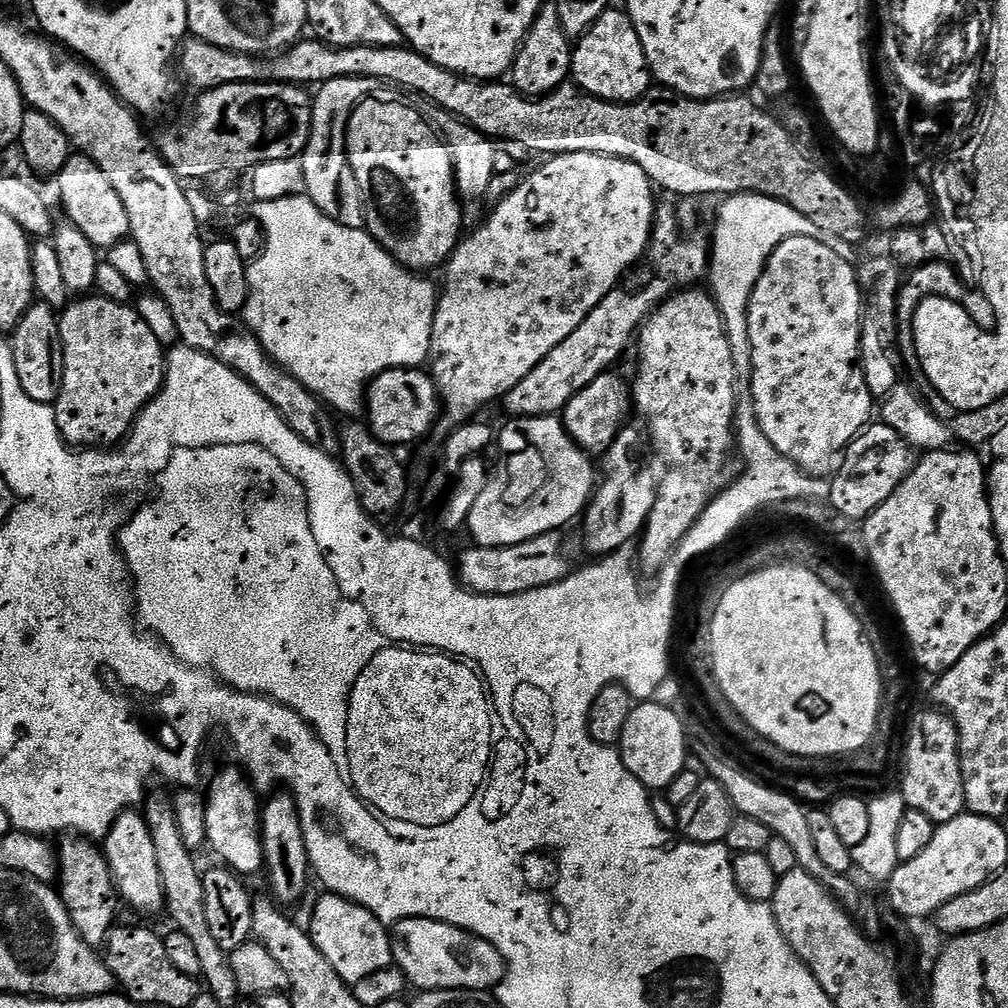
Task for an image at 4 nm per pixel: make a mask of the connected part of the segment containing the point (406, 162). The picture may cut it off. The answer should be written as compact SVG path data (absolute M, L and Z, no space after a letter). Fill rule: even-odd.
M365 98L356 105L348 123L348 168L364 199L366 230L399 264L413 270L428 270L445 263L462 239L461 197L456 190L452 152L441 133L416 108Z

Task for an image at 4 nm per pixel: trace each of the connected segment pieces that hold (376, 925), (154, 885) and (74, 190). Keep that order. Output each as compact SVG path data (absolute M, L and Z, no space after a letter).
M324 894L312 908L310 935L314 946L322 950L326 962L351 986L370 974L393 967L392 937L389 929L370 910L344 896Z
M129 810L122 813L108 831L108 835L103 837L102 851L112 870L116 891L127 907L129 904L134 911L145 912L148 916L165 911L162 873L158 870L154 838L150 838L150 826L144 820L143 811Z
M73 154L66 162L66 166L60 171L58 177L60 183L60 200L64 203L64 212L67 223L73 224L86 238L90 238L92 245L97 250L107 250L129 239L130 218L126 214L126 206L122 206L122 198L118 198L118 190L98 170L98 162L94 162L89 156Z

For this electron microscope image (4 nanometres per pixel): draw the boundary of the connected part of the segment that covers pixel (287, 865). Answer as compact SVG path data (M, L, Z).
M277 791L272 798L273 800L269 804L265 803L262 808L261 835L264 842L264 868L266 873L268 872L268 884L272 887L270 892L276 903L289 906L288 904L298 903L308 892L310 865L306 838L302 830L300 810L291 791Z

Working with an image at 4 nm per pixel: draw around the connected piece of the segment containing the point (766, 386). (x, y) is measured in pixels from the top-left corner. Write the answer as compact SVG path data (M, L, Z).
M791 236L781 242L770 254L762 274L752 291L750 306L748 307L748 325L750 326L750 346L752 347L752 382L750 385L750 399L754 406L756 425L770 438L770 444L778 450L796 467L802 469L805 474L817 478L831 478L842 466L844 454L856 440L856 437L868 427L872 416L872 403L874 397L872 391L866 386L864 372L860 368L860 329L866 319L866 297L862 291L857 269L846 258L838 258L830 246L818 242L814 238L805 236Z

